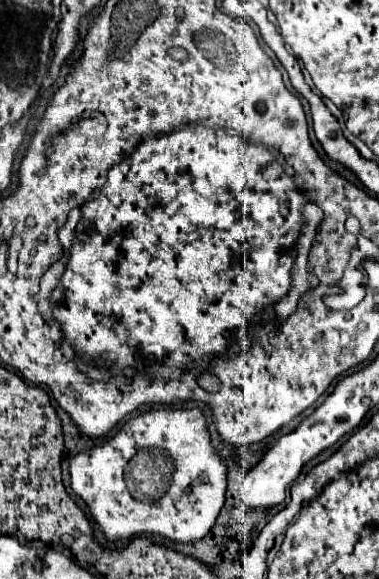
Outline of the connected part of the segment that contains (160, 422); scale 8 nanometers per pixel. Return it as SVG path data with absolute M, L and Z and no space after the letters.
M160 409L130 419L100 449L78 453L70 461L70 487L84 499L106 541L162 535L194 543L210 533L224 505L226 467L210 445L200 409Z

